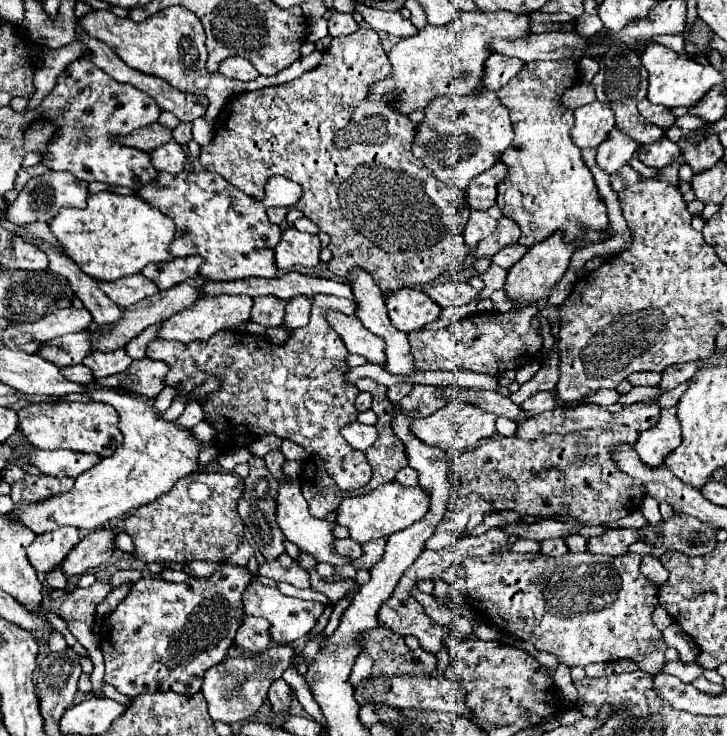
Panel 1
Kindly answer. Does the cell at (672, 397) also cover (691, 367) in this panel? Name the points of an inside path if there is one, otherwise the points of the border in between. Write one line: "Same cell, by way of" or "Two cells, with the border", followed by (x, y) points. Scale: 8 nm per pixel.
Two cells, with the border (667, 391), (671, 391), (678, 385), (690, 381)

